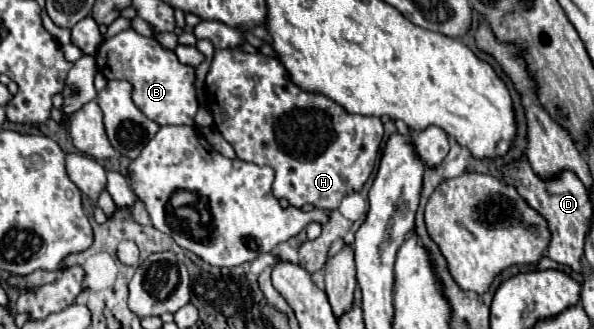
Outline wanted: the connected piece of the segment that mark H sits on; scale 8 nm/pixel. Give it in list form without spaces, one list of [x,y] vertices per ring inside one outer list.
[[[217,49],[207,73],[207,97],[215,129],[231,143],[237,157],[249,163],[273,167],[273,195],[277,199],[287,199],[297,209],[301,209],[305,203],[327,211],[337,209],[345,195],[361,191],[375,169],[383,141],[381,119],[351,115],[335,101],[299,89],[295,83],[291,83],[285,67],[273,57],[261,53]]]

